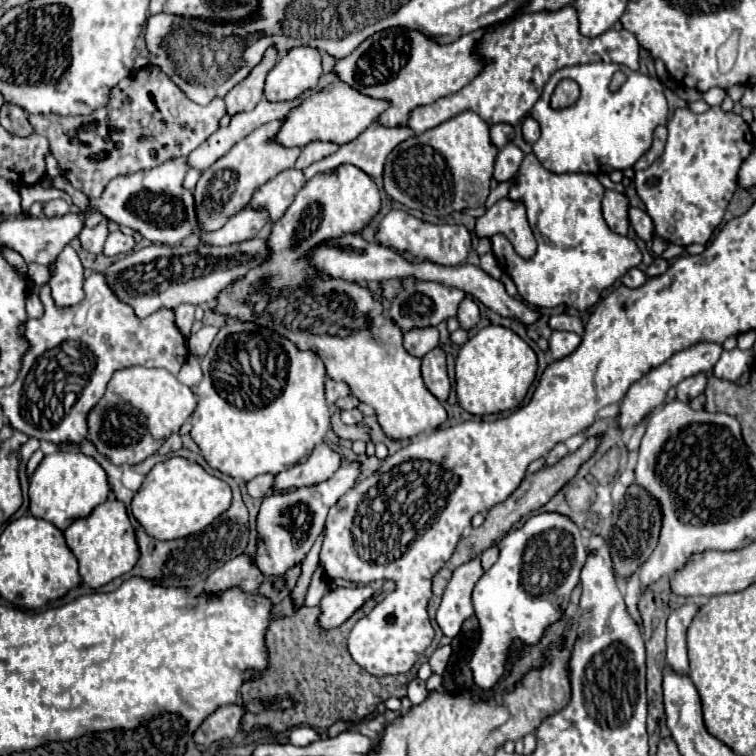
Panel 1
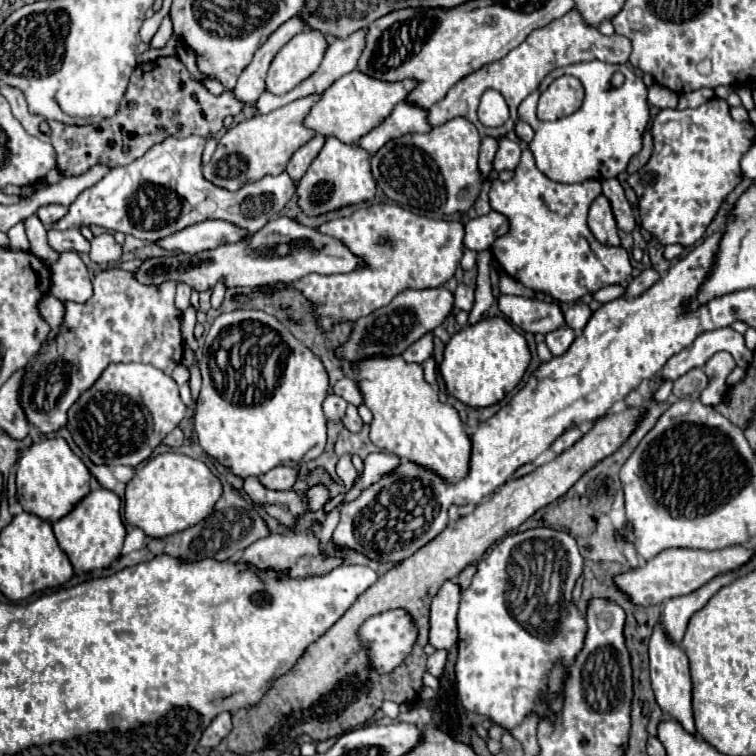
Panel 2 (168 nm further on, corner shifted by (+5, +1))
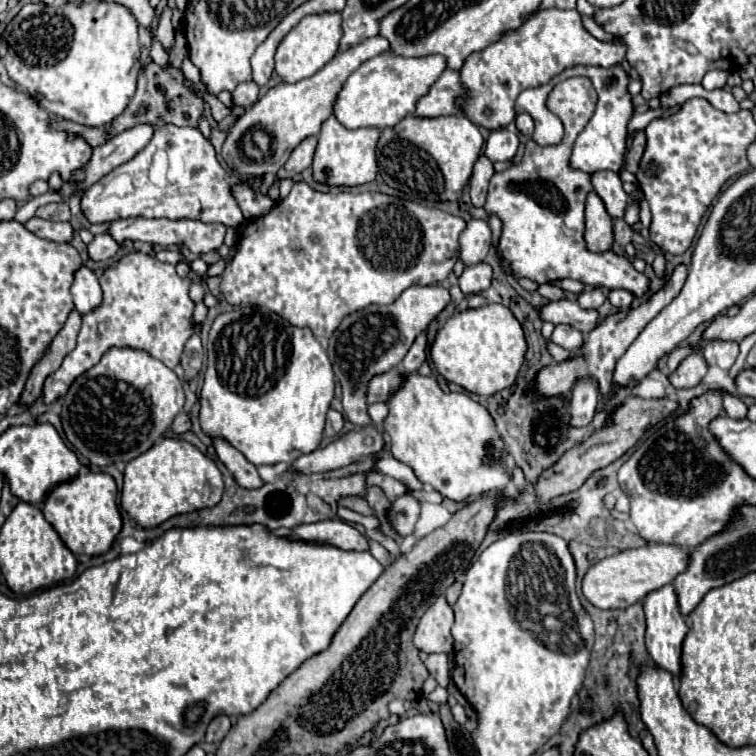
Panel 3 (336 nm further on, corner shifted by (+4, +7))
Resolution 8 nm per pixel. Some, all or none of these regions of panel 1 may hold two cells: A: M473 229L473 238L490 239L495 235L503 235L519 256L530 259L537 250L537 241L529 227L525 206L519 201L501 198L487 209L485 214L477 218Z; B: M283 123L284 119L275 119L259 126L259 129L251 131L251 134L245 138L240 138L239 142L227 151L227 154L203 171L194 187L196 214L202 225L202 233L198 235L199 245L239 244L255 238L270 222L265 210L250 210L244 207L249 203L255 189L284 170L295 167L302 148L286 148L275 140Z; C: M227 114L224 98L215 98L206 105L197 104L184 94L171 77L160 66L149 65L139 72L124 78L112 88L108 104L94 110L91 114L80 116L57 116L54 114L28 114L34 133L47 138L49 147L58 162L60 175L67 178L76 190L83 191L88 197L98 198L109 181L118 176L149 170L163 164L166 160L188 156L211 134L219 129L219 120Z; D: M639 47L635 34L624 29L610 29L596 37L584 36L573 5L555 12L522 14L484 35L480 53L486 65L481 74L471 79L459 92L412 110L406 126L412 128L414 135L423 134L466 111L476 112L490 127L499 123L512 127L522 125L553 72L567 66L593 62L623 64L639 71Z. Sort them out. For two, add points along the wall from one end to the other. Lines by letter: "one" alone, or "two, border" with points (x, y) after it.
A: one
B: two, border (243, 209), (231, 216), (217, 229), (202, 231)
C: one
D: one

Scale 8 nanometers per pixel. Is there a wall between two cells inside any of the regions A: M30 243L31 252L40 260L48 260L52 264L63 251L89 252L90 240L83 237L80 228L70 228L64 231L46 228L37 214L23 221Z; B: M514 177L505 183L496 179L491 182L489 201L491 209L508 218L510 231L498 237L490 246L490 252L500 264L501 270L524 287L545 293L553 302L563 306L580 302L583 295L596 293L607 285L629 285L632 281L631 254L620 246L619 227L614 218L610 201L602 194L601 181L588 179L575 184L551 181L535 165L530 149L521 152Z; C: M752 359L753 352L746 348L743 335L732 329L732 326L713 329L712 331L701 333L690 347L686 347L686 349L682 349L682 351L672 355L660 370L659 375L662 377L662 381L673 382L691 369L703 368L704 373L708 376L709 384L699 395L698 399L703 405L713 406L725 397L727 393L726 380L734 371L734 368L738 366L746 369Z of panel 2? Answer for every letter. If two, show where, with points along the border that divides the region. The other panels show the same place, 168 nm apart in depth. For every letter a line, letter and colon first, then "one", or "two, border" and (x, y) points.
A: two, border (47, 228), (46, 242), (58, 253)
B: two, border (601, 194), (590, 204), (586, 218), (587, 225), (597, 240), (607, 246), (619, 246)
C: two, border (736, 366), (731, 355), (726, 350), (720, 350), (703, 367)

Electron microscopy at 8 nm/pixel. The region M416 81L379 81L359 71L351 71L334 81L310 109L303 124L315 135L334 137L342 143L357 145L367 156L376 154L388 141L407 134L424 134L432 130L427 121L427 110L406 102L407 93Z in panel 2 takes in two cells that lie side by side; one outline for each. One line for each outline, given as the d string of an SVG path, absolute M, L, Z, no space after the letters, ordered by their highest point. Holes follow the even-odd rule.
M351 71L334 81L320 99L310 109L303 124L314 131L315 135L322 137L334 137L342 143L353 144L361 137L368 134L375 126L380 125L394 106L406 100L407 93L414 89L416 81L406 79L404 81L379 81L368 77L359 71Z
M405 100L397 103L390 115L380 125L375 126L353 145L364 149L367 156L372 158L388 141L407 134L428 133L431 130L432 126L427 121L427 110L419 109Z

